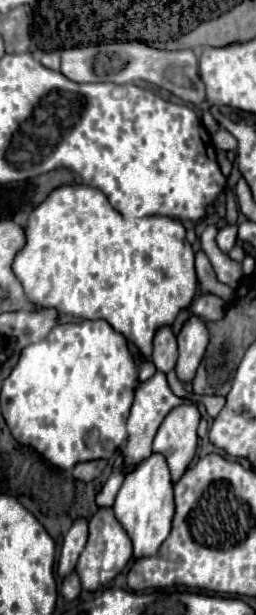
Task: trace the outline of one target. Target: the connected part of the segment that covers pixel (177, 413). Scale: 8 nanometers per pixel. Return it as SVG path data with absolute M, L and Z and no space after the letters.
M195 405L175 407L163 419L153 439L153 453L159 453L167 459L173 483L181 479L195 455L199 417L201 415Z

